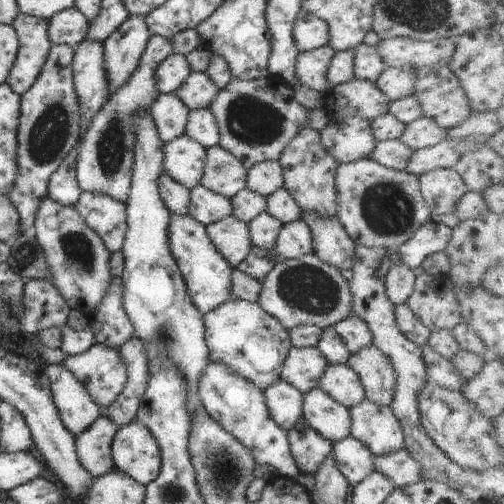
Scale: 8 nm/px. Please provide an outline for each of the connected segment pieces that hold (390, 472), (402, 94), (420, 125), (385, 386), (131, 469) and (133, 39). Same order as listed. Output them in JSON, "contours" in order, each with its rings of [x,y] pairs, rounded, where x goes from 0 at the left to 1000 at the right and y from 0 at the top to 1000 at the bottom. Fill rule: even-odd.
{"contours":[[[[802,891],[744,905],[740,915],[744,935],[772,948],[784,966],[808,966],[837,952],[833,919]]],[[[770,133],[744,165],[774,200],[817,192],[823,177],[823,145],[817,135]]],[[[833,232],[802,252],[792,276],[813,298],[827,300],[879,280],[885,260],[863,238]]],[[[738,687],[694,704],[687,720],[714,748],[726,792],[764,808],[778,802],[788,754],[768,706]]],[[[282,841],[240,845],[220,877],[226,931],[290,964],[317,937],[319,905],[312,873]]],[[[258,30],[204,83],[204,131],[218,190],[268,147],[302,69],[284,30]]]]}

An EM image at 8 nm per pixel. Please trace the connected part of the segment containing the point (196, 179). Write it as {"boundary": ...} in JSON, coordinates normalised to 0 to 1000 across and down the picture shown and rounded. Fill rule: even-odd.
{"boundary":[[[365,266],[323,286],[323,337],[373,377],[395,367],[409,325],[409,296]]]}

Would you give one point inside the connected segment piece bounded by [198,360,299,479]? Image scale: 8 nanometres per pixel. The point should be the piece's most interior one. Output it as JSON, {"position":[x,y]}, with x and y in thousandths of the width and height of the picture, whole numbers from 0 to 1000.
{"position":[474,808]}

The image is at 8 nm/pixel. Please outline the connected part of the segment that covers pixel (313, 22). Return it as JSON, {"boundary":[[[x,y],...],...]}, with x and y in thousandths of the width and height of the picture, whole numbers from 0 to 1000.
{"boundary":[[[595,22],[583,38],[579,71],[593,103],[651,89],[653,48],[625,28]]]}

